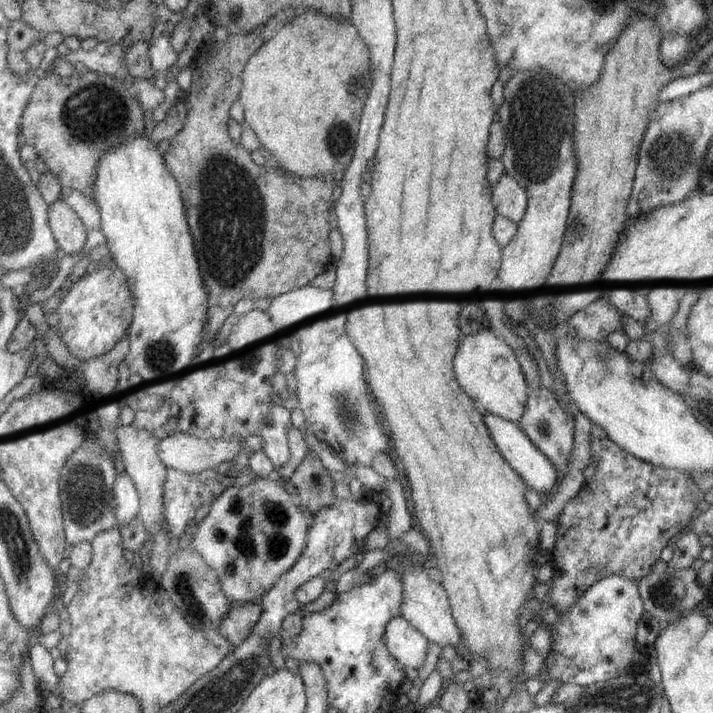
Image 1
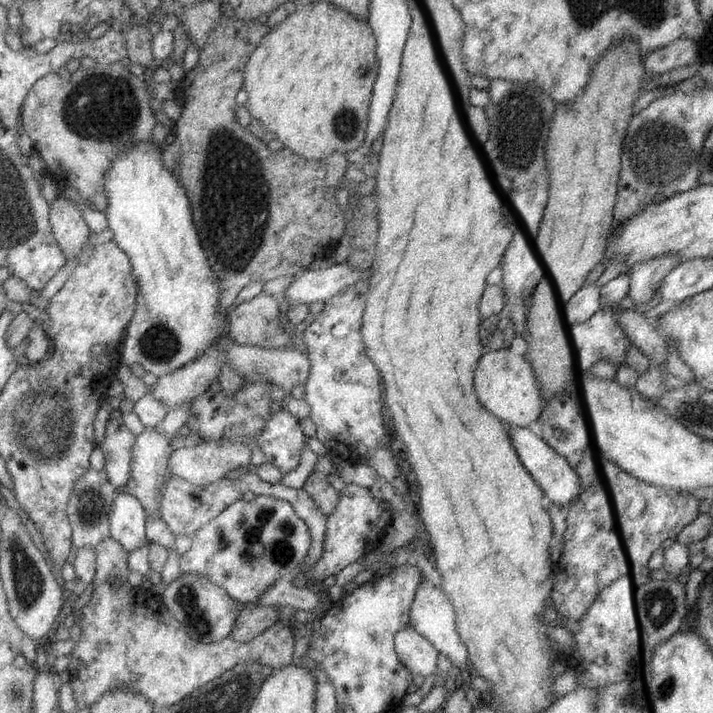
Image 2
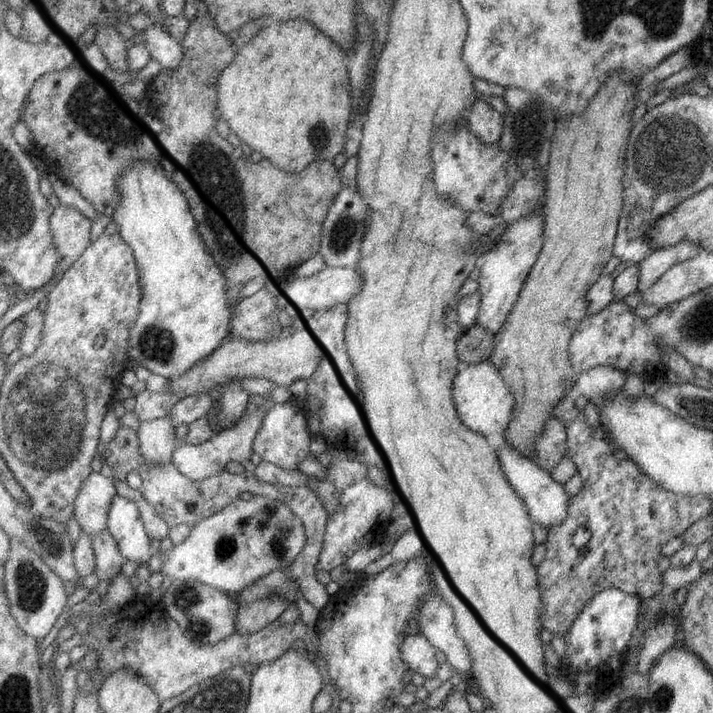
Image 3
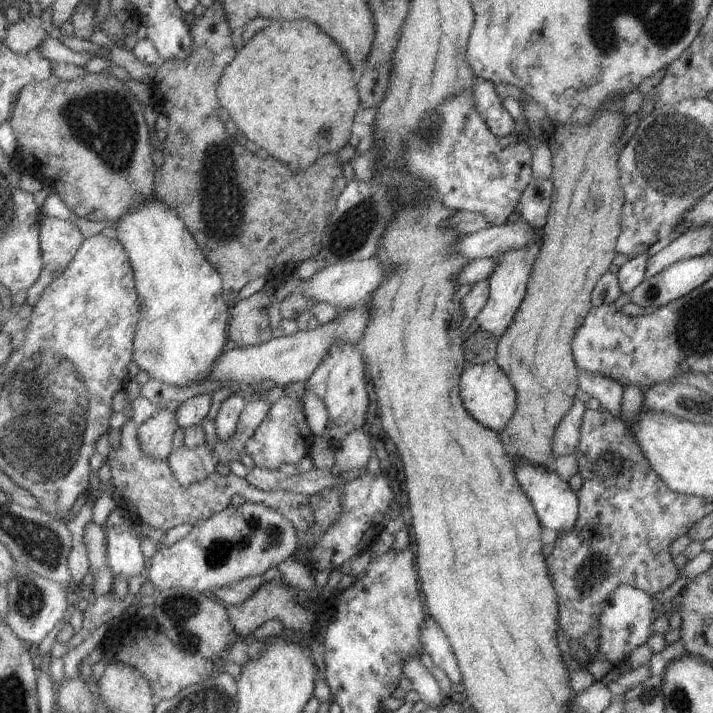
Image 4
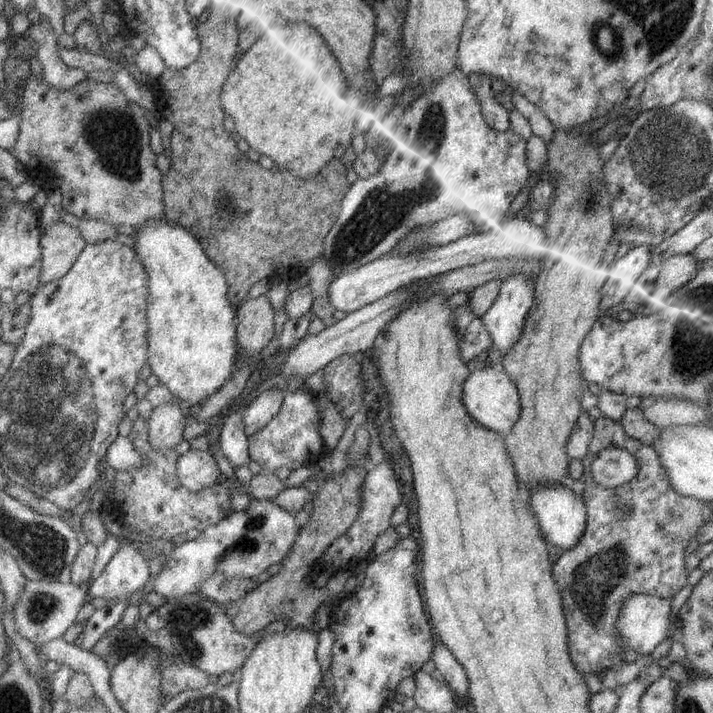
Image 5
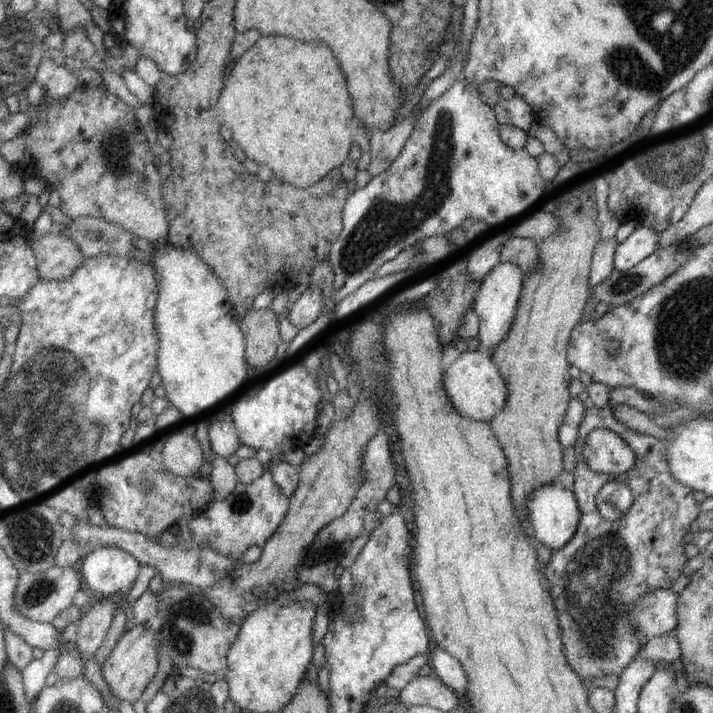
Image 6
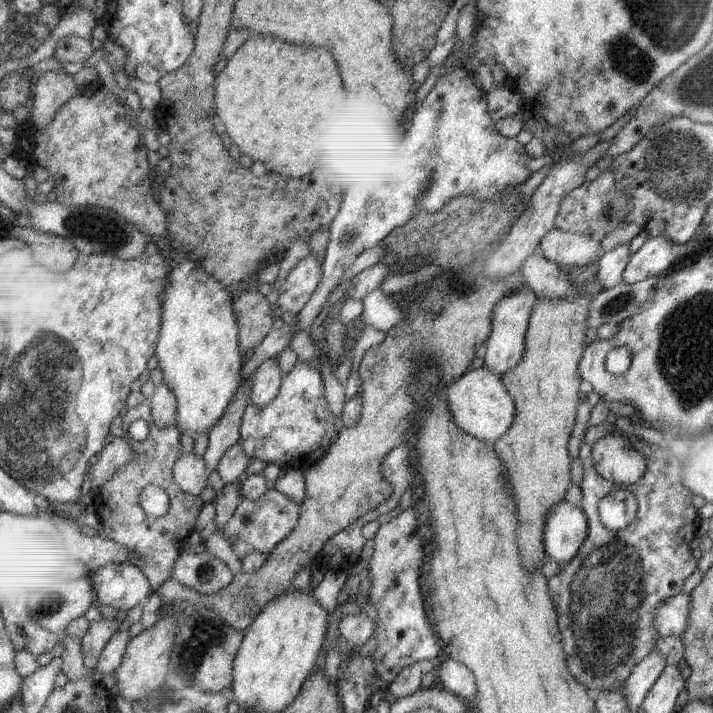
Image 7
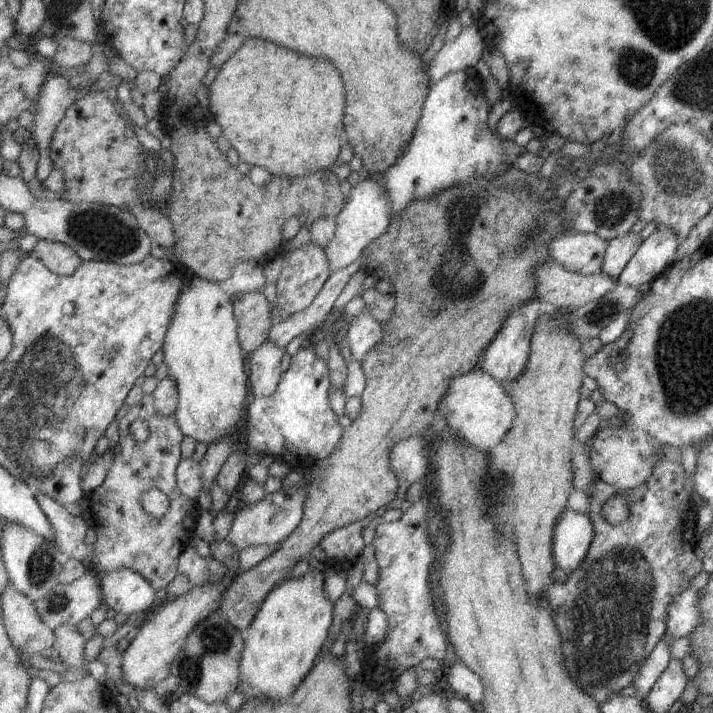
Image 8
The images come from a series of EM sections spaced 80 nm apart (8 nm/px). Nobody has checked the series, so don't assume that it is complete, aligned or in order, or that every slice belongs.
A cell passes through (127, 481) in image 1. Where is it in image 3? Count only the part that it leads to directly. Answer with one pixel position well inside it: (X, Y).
(124, 523)

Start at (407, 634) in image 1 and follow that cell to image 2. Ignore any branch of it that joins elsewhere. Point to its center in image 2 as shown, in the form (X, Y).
(412, 649)

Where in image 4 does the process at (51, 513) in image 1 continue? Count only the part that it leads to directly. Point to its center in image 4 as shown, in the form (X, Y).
(50, 405)

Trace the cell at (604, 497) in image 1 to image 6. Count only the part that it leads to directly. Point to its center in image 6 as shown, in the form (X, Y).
(593, 580)

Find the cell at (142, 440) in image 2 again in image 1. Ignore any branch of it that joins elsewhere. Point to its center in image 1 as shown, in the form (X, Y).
(138, 451)

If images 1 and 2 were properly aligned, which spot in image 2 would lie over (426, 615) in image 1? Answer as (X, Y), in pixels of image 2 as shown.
(434, 619)

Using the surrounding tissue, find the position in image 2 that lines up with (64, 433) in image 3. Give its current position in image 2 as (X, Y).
(63, 435)

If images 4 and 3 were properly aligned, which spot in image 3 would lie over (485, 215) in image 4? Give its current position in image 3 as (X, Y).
(478, 220)

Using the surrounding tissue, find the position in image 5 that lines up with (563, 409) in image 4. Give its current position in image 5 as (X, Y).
(568, 412)

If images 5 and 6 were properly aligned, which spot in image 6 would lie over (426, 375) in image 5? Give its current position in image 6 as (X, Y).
(412, 355)

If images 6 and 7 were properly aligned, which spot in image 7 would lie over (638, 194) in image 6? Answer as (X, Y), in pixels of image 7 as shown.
(648, 212)

